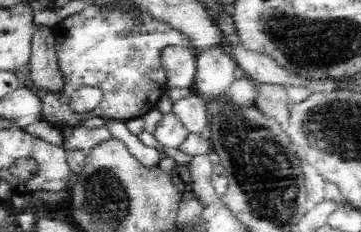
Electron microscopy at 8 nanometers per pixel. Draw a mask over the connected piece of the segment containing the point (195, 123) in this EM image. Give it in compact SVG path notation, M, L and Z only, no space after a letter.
M191 93L172 103L172 112L189 132L200 134L208 127L205 100L199 93Z

